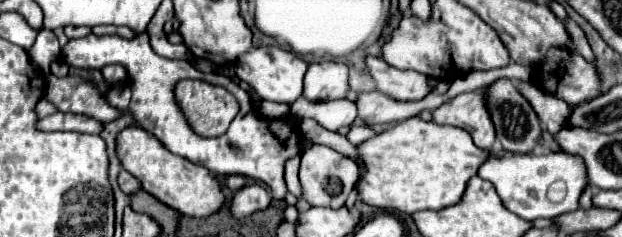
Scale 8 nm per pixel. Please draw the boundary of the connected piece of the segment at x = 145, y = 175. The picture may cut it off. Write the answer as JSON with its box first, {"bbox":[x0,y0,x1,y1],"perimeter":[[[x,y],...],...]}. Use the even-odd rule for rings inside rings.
{"bbox":[116,125,224,217],"perimeter":[[[130,125],[118,133],[116,153],[122,167],[140,181],[146,193],[152,193],[152,197],[156,197],[170,209],[178,211],[180,215],[208,217],[216,213],[224,201],[218,181],[210,175],[208,169],[190,163],[188,159],[182,159],[178,155],[172,155],[168,149],[160,145],[160,141],[154,135],[150,135],[142,127]]]}

